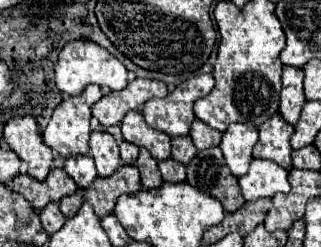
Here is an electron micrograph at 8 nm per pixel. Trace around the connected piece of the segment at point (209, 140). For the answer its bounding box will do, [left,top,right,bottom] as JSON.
[190,118,222,150]

